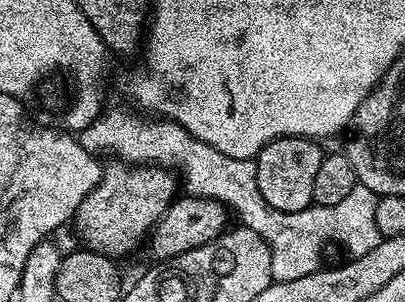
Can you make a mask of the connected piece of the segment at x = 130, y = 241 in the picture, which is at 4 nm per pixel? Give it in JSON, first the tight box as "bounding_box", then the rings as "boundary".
{"bounding_box":[73,163,177,259],"boundary":[[[123,163],[107,165],[99,186],[83,200],[73,218],[73,226],[86,248],[106,257],[120,259],[148,240],[155,224],[176,200],[177,177],[166,167],[128,167]]]}

